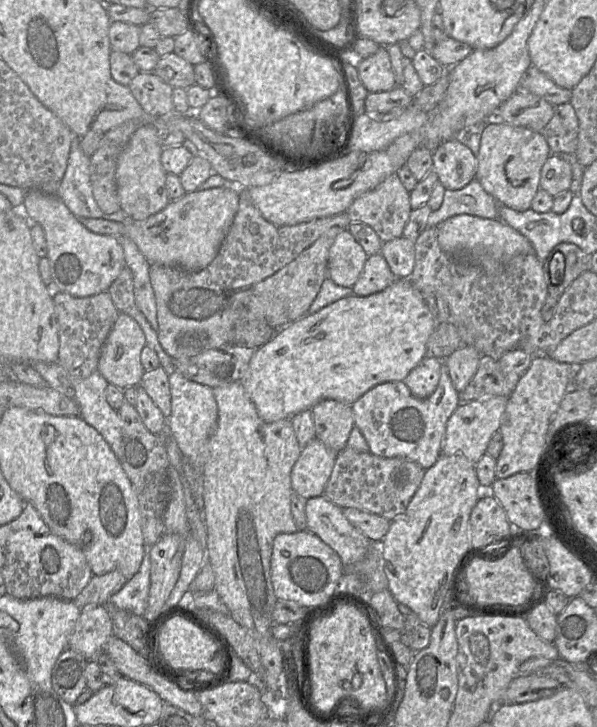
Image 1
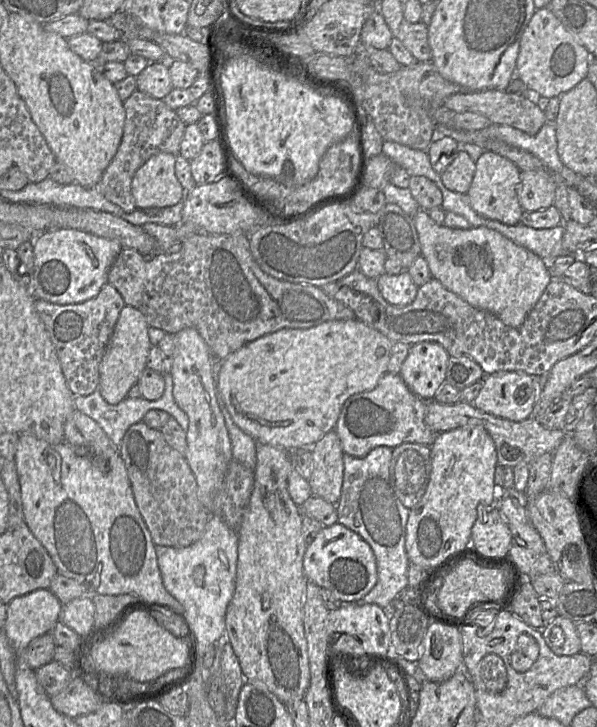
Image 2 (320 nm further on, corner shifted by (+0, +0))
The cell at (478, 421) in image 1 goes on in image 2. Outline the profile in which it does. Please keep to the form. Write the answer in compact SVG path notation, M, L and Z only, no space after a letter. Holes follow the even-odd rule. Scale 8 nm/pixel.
M516 371L486 375L482 389L472 402L485 413L513 422L529 418L535 403L536 391L532 376Z

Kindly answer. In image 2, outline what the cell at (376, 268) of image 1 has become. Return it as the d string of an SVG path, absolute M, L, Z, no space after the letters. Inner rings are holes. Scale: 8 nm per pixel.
M407 270L400 274L382 274L377 279L377 285L385 300L395 306L403 307L411 304L418 291L418 286L413 282Z

